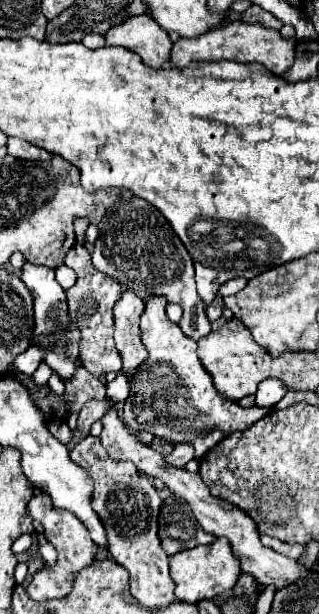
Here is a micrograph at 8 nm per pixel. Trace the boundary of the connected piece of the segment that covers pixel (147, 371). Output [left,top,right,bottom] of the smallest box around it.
[124,296,272,460]

